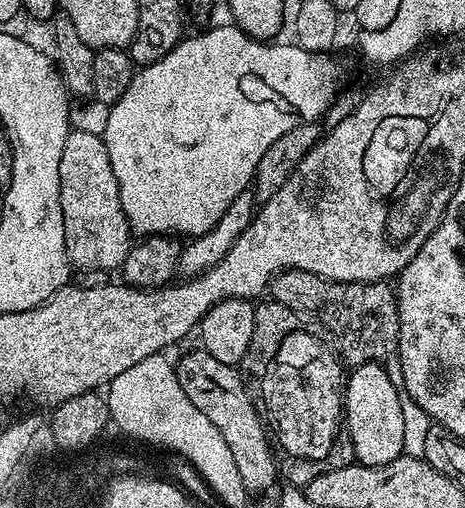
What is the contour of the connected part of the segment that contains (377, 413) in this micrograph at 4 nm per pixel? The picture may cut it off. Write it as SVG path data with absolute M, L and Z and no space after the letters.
M381 362L355 366L344 382L344 430L350 433L350 446L359 463L364 466L383 466L403 457L404 415L396 384L388 380L388 372Z

